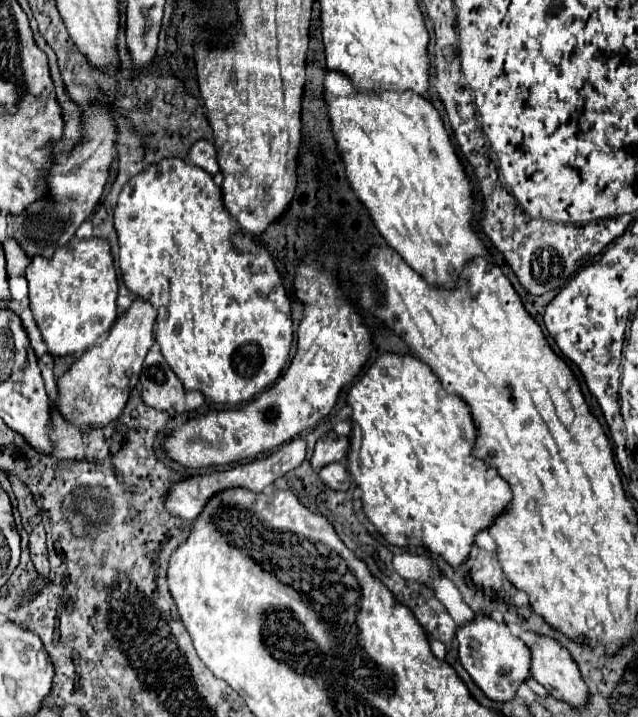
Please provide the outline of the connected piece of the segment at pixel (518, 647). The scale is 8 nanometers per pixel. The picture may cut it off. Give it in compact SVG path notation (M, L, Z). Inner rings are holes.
M477 615L469 625L459 627L457 643L461 665L491 701L511 701L517 695L521 683L531 677L531 651L519 637L511 635L505 623L497 623L487 615Z

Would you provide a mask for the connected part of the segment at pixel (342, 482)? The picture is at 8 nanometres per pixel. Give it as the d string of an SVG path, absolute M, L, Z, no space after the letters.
M343 461L325 465L325 467L319 471L319 477L321 477L321 481L323 481L329 489L335 489L335 491L347 491L349 485L351 485L351 477L349 477L347 467L345 467Z

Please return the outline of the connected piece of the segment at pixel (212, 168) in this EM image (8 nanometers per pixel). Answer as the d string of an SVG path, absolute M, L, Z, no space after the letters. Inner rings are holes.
M197 141L191 151L189 151L189 161L197 167L201 167L203 171L207 171L209 175L215 175L219 171L219 163L217 163L217 149L213 143L209 141Z

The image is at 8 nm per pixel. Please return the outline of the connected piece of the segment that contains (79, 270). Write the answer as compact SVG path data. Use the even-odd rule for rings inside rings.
M73 237L53 257L35 255L25 271L29 303L51 355L81 355L117 319L117 273L105 239Z

